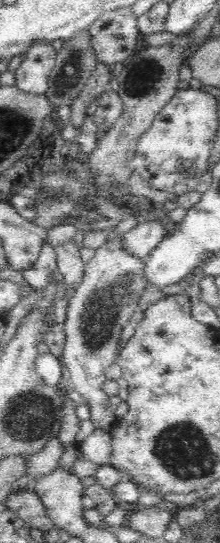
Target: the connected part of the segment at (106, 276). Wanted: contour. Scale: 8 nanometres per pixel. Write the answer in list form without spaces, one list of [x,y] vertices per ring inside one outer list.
[[[124,232],[116,233],[94,250],[91,260],[85,264],[82,281],[68,299],[64,321],[65,341],[63,356],[70,372],[71,385],[88,411],[95,429],[112,433],[118,423],[116,406],[110,403],[110,395],[104,391],[105,370],[116,361],[119,354],[122,329],[150,284],[147,277],[146,258],[128,250],[124,244]]]

